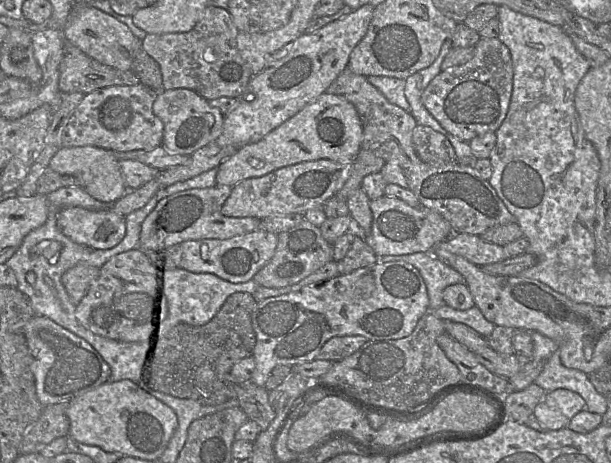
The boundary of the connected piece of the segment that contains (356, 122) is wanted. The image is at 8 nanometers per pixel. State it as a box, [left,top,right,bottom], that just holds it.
[216,92,362,187]

